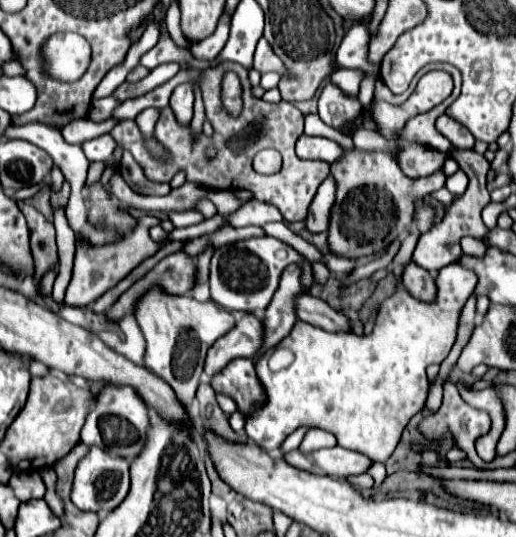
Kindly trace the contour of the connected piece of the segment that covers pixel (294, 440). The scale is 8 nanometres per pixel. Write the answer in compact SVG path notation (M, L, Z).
M300 427L300 429L296 429L284 443L282 443L282 447L280 447L280 455L284 457L286 453L290 453L292 449L298 449L298 445L300 445L300 441L302 441L302 437L304 437L304 433L306 433L306 427Z

